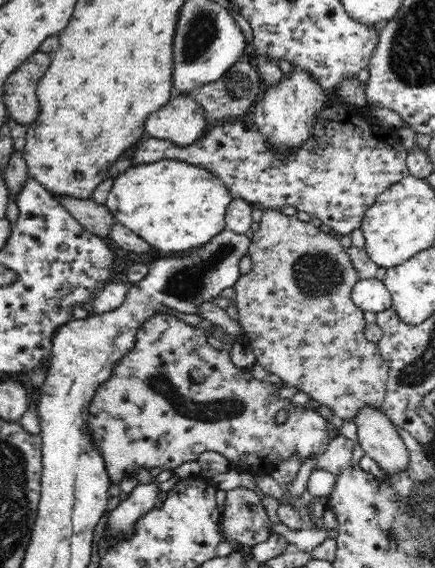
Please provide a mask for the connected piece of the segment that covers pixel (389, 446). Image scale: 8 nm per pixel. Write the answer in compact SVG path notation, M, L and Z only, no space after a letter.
M361 407L354 422L357 425L358 444L381 469L387 473L401 474L409 468L409 451L395 424L381 408Z

